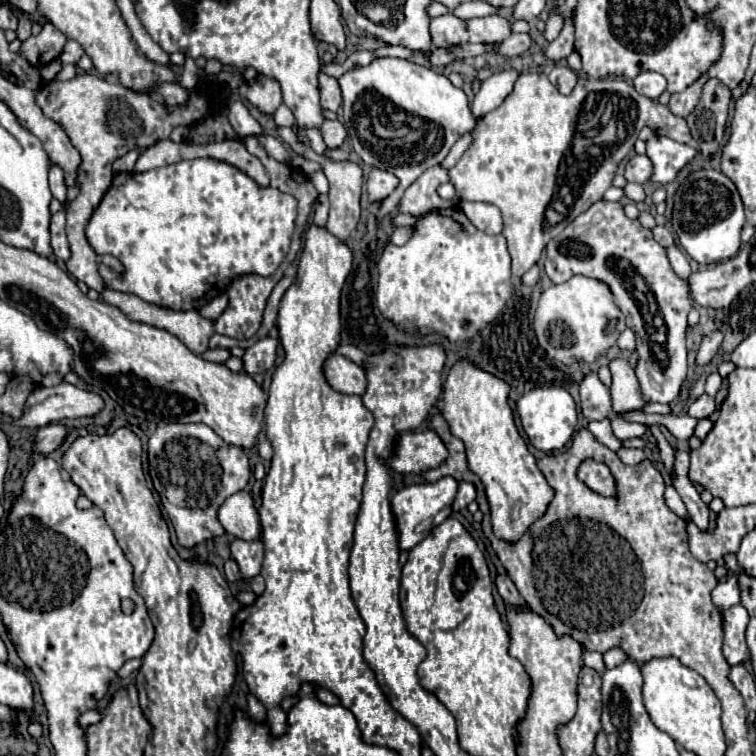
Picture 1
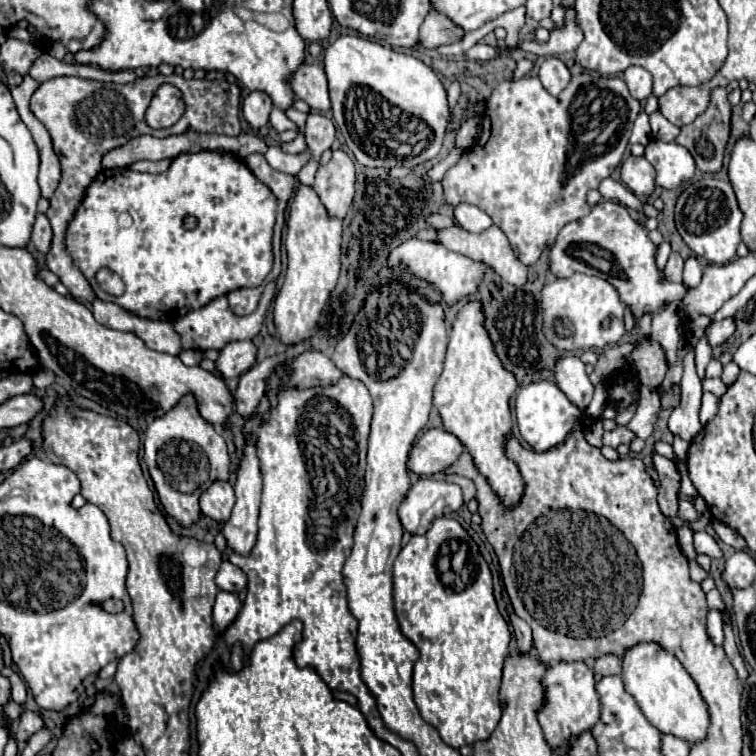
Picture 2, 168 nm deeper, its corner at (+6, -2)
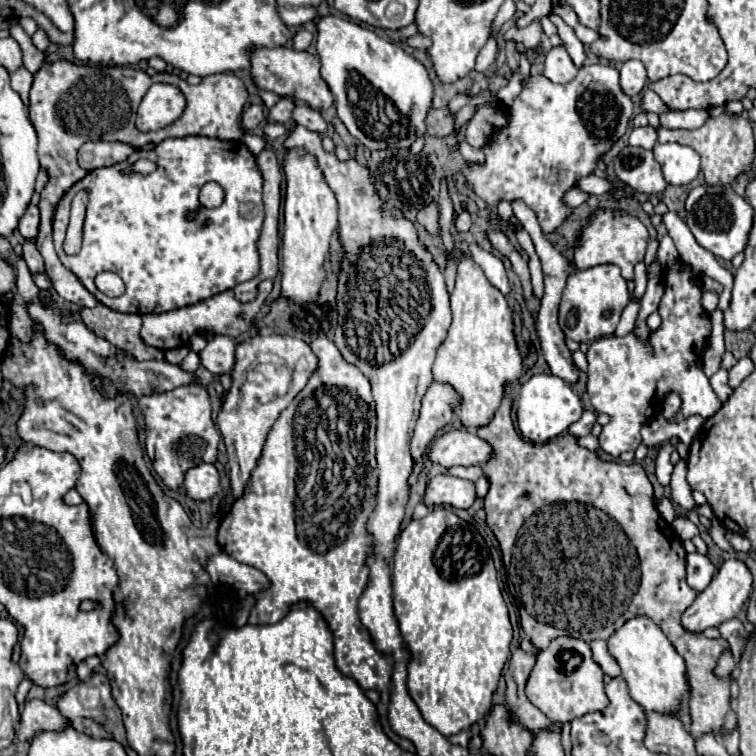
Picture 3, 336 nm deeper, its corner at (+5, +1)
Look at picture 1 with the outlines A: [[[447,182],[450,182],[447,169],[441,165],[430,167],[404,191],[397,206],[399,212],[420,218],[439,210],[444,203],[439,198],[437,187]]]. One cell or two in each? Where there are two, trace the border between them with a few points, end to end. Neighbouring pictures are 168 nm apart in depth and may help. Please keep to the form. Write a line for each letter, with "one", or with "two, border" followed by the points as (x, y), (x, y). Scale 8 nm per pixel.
A: one

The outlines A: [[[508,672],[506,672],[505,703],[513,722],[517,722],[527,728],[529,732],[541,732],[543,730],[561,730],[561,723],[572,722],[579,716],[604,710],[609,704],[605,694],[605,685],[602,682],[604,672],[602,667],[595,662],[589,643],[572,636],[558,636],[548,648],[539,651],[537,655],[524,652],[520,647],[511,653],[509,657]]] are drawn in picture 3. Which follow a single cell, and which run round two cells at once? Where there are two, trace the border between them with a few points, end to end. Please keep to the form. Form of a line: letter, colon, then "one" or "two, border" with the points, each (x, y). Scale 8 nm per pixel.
A: two, border (537, 655), (525, 682), (524, 693), (548, 718), (553, 722), (560, 723)

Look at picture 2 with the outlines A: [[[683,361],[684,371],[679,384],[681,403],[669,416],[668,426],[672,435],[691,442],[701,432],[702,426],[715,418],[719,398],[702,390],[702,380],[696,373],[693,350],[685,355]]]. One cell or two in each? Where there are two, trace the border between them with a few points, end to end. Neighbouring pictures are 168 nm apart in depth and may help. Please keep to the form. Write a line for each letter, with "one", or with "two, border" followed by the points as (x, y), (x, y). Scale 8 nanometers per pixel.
A: two, border (704, 392), (701, 395), (698, 413), (699, 421), (702, 425)

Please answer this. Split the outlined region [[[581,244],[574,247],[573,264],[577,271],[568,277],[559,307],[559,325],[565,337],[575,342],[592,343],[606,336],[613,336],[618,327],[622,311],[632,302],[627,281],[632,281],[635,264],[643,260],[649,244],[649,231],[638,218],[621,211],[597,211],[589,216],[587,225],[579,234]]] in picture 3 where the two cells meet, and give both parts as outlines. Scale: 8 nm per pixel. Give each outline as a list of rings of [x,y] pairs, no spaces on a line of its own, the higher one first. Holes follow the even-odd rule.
[[[597,211],[589,216],[587,225],[579,234],[581,244],[574,247],[573,264],[576,269],[583,270],[593,266],[612,263],[621,269],[626,281],[632,281],[635,264],[643,260],[649,244],[649,231],[638,218],[621,211]]]
[[[612,263],[577,269],[571,274],[564,287],[559,307],[559,325],[565,337],[578,343],[592,343],[599,338],[613,336],[622,311],[632,302],[626,283],[621,269]]]

